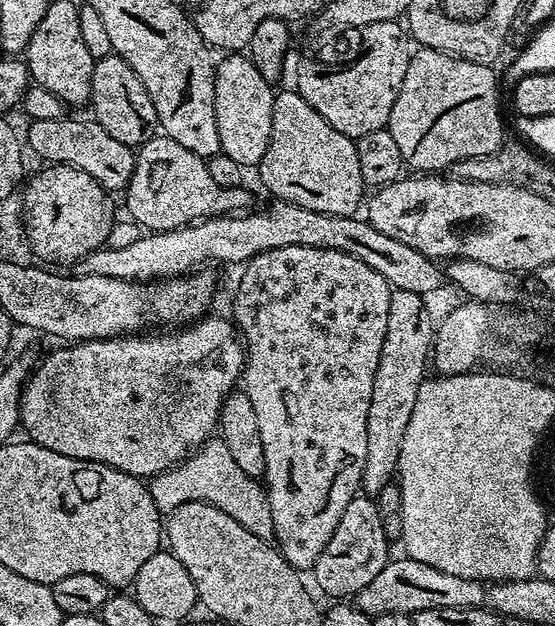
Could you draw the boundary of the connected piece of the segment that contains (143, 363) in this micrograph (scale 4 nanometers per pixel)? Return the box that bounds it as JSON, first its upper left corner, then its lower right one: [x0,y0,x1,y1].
[21,316,245,480]

